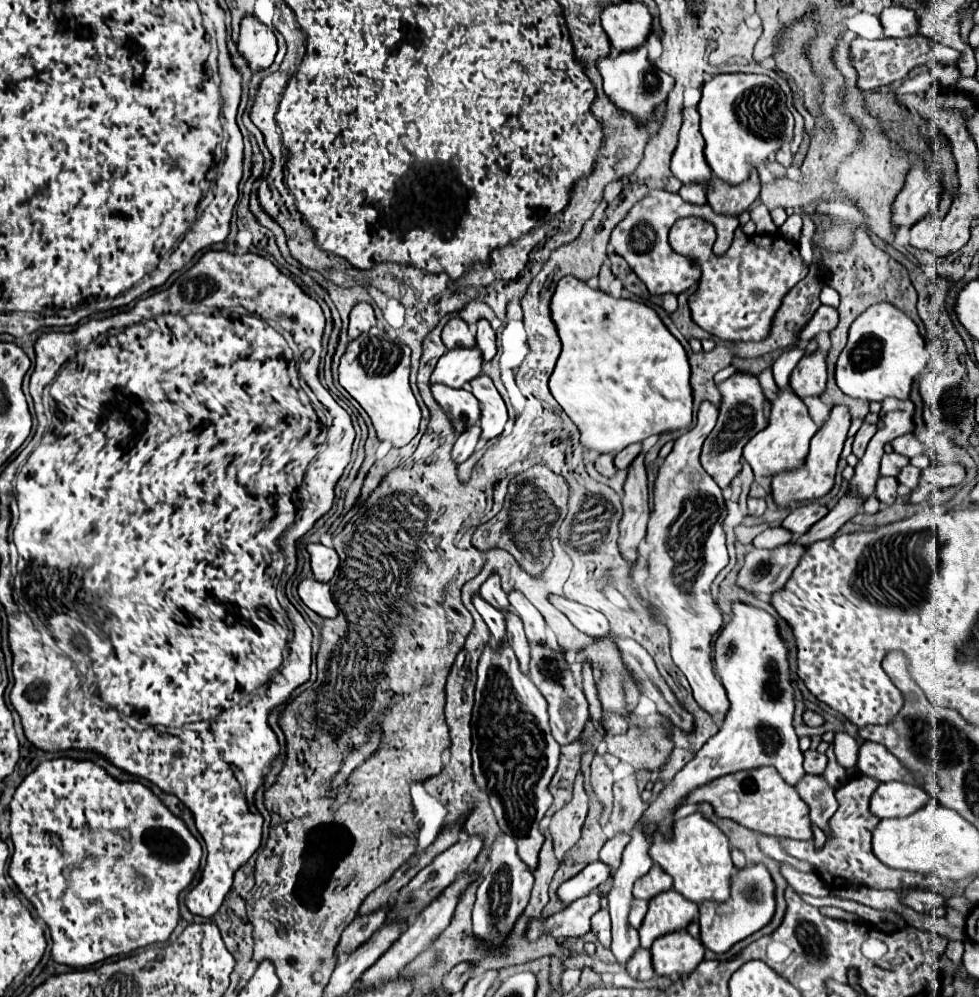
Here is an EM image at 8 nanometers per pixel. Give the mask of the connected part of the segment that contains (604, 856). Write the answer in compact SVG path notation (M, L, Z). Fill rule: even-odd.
M625 833L615 835L613 839L609 839L609 841L601 847L599 859L601 859L607 867L611 867L611 869L615 871L615 869L619 867L619 863L621 863L621 851L625 849L627 843L629 843L629 835L625 835Z

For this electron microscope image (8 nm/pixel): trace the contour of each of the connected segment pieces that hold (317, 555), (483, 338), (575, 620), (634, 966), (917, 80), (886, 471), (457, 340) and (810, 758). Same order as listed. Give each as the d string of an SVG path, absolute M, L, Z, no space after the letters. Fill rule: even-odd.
M309 543L307 551L311 555L311 571L317 581L329 581L339 569L339 555L321 543Z
M481 319L477 321L477 347L483 353L483 361L491 361L497 353L497 345L495 345L495 331L491 329L489 321Z
M549 595L549 601L553 607L557 607L561 613L565 613L567 619L585 635L603 637L609 633L609 623L603 613L599 613L591 607L585 607L581 603L575 603L567 597L561 597L561 595Z
M639 949L627 963L627 973L631 975L631 979L637 979L637 981L651 979L655 975L651 965L651 953L647 949Z
M923 73L923 75L917 75L917 77L913 77L913 79L907 79L907 81L901 85L901 89L895 89L895 93L897 93L897 95L903 95L903 93L921 93L921 91L925 91L927 87L931 87L931 83L933 83L931 75L929 75L929 73Z
M887 453L881 461L881 475L893 475L897 477L897 471L901 471L905 465L909 465L909 459L899 453Z
M453 317L453 319L447 321L447 325L443 327L441 337L443 337L443 343L445 343L447 349L475 347L475 335L471 333L469 325L459 317Z
M809 749L803 755L805 755L805 763L803 763L805 773L823 773L825 771L825 767L827 767L827 755L825 753Z

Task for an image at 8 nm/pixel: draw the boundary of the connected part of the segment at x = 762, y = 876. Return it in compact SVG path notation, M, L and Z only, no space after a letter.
M753 865L735 871L731 877L731 897L727 901L723 903L711 901L699 905L701 943L715 953L725 953L737 941L765 927L773 917L773 913L775 913L775 899L773 899L773 881L769 871L763 865Z

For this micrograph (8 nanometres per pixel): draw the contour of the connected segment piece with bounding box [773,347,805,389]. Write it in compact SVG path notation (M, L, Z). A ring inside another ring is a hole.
M795 347L791 351L785 351L773 365L773 377L775 377L775 383L779 389L785 389L789 385L789 375L791 371L795 369L797 361L803 357L805 349L803 347Z

